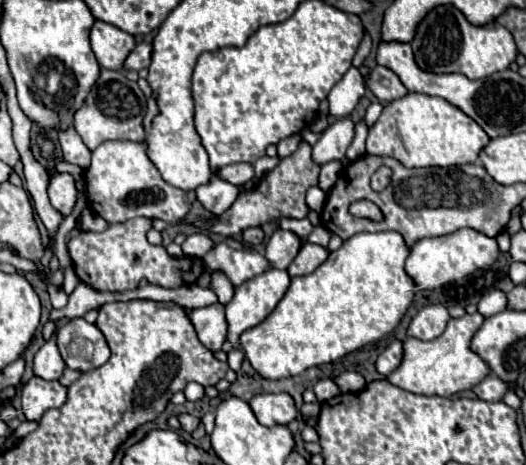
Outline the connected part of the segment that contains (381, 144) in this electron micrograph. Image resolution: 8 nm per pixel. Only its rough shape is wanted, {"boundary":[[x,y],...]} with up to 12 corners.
{"boundary":[[407,93],[367,153],[409,168],[475,163],[489,135],[445,99]]}

